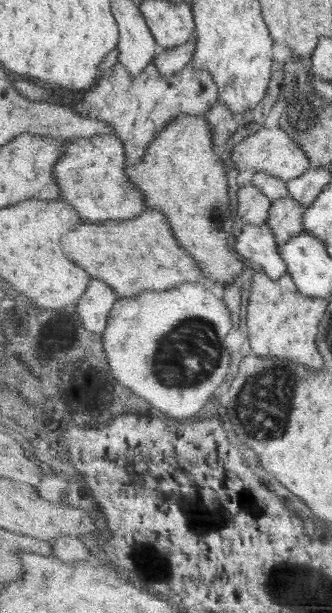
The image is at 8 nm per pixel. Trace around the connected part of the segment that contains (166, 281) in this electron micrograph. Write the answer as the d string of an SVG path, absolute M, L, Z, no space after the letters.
M146 209L146 213L130 221L130 227L124 221L78 225L64 237L61 245L70 261L82 265L92 277L104 279L120 298L152 289L166 291L186 282L206 281L197 259L174 237L168 216L159 209Z

